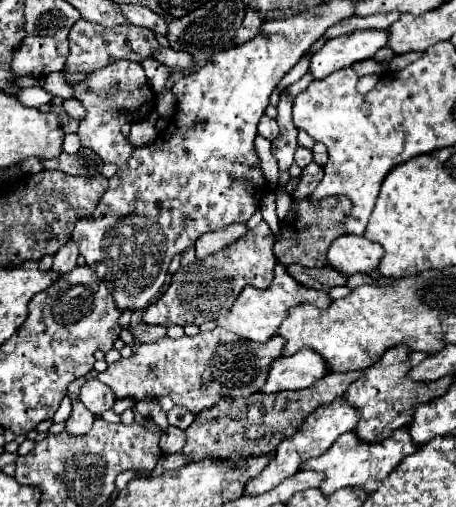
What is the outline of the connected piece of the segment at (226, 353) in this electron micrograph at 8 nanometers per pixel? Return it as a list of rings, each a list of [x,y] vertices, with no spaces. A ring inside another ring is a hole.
[[[214,328],[210,332],[198,332],[196,336],[182,336],[182,338],[162,338],[152,344],[140,344],[130,358],[120,358],[114,364],[108,364],[106,372],[90,370],[84,378],[72,382],[68,386],[68,398],[72,402],[72,414],[66,420],[66,432],[84,436],[92,430],[94,414],[80,402],[80,386],[90,380],[98,378],[118,398],[130,398],[134,402],[148,400],[148,398],[162,398],[168,396],[174,404],[188,408],[192,414],[198,414],[204,408],[214,406],[222,396],[250,396],[260,392],[266,376],[268,366],[274,358],[280,356],[284,346],[284,338],[272,336],[268,342],[248,342],[224,328]]]

